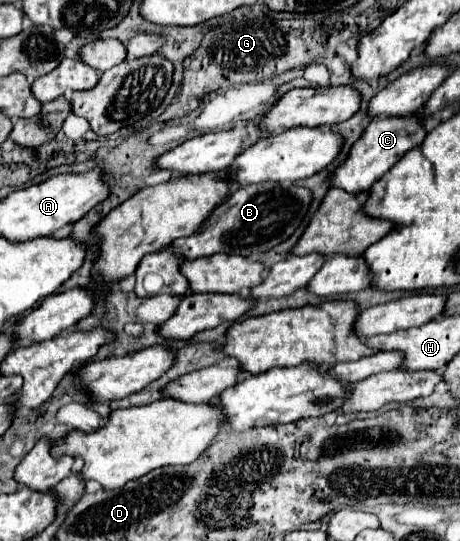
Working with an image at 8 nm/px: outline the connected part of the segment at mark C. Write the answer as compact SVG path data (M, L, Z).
M411 115L411 119L385 119L385 117L373 119L365 129L365 133L361 135L361 139L353 145L347 161L335 171L333 185L349 193L369 191L371 185L377 179L381 179L409 149L419 147L425 135L427 135L425 125L419 121L417 115Z

